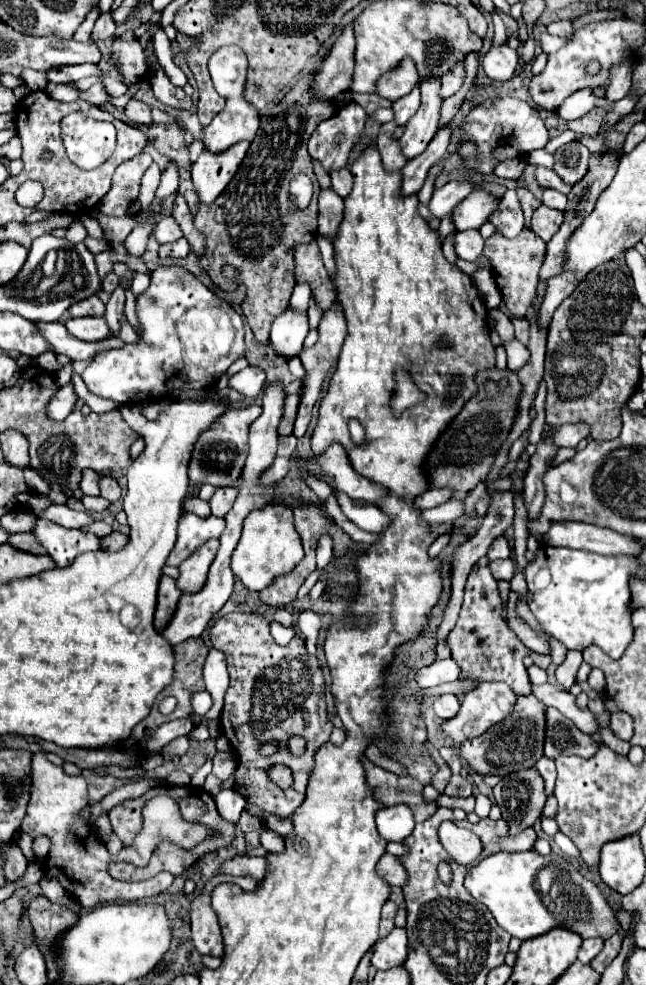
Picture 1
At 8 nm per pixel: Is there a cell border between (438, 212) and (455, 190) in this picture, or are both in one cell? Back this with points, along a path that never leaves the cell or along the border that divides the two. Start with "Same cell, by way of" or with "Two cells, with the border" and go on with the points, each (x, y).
Same cell, by way of (447, 203)

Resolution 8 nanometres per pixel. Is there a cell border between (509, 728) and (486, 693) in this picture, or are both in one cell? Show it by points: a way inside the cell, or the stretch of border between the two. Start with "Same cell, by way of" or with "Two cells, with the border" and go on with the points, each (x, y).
Two cells, with the border (459, 748), (464, 741), (483, 735), (490, 727), (509, 717), (514, 710), (517, 696)

